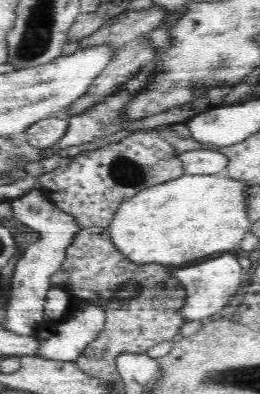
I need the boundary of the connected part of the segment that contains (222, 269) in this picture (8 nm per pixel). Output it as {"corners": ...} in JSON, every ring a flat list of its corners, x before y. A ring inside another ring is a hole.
{"corners":[[223,253,215,259,193,261,191,265,168,267,168,275,176,279,185,290,185,297,178,309,184,321,206,321,224,315,229,311,229,297,235,295,244,268,229,253]]}

